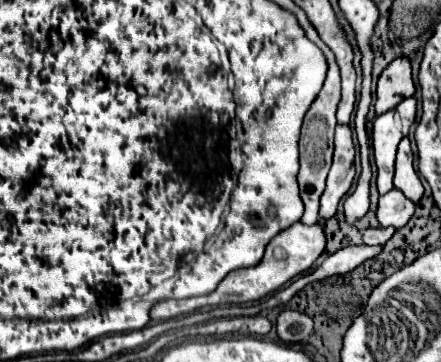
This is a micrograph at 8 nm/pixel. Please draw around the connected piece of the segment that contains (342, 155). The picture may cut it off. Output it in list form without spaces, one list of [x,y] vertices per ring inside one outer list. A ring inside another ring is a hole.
[[[336,126],[334,162],[326,180],[326,190],[320,198],[320,220],[336,214],[340,198],[350,190],[354,180],[354,144],[350,126]]]

